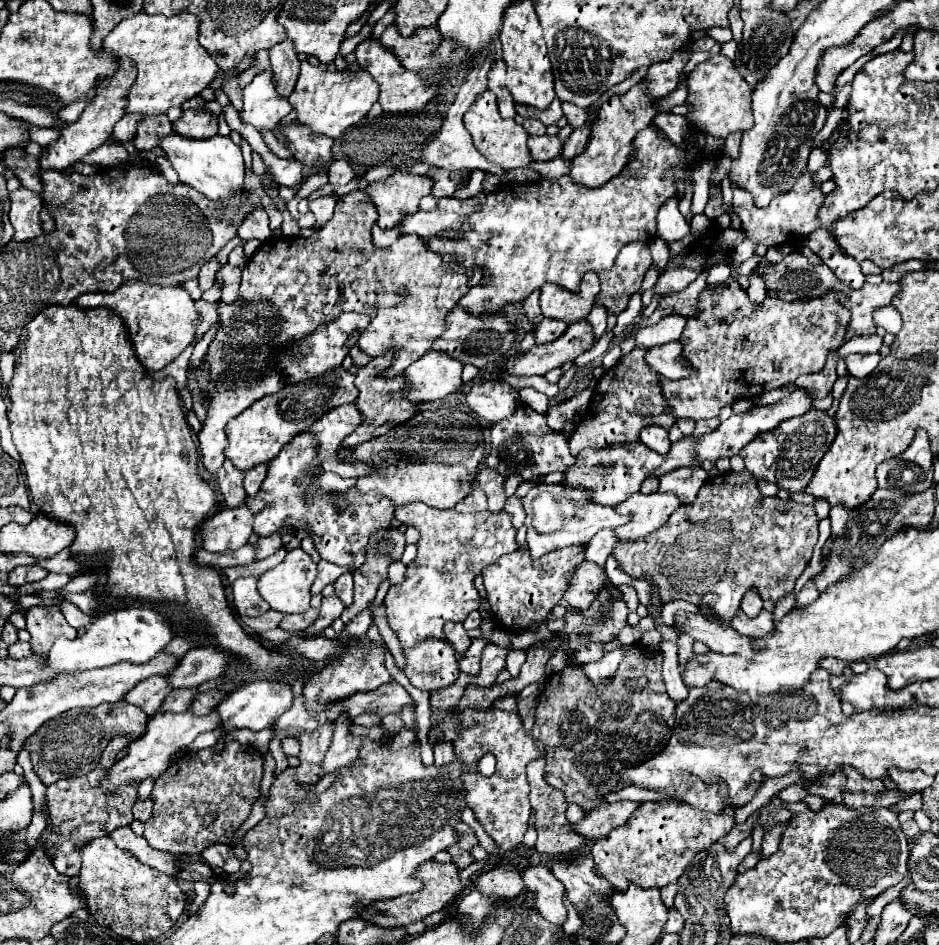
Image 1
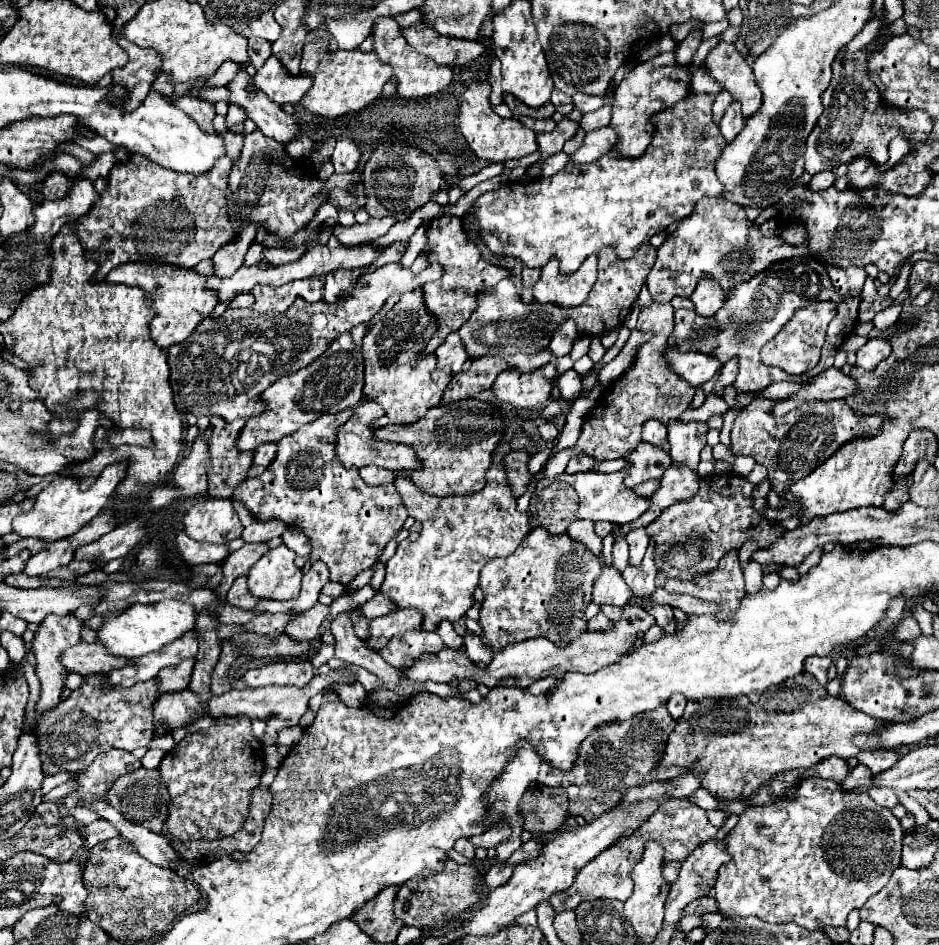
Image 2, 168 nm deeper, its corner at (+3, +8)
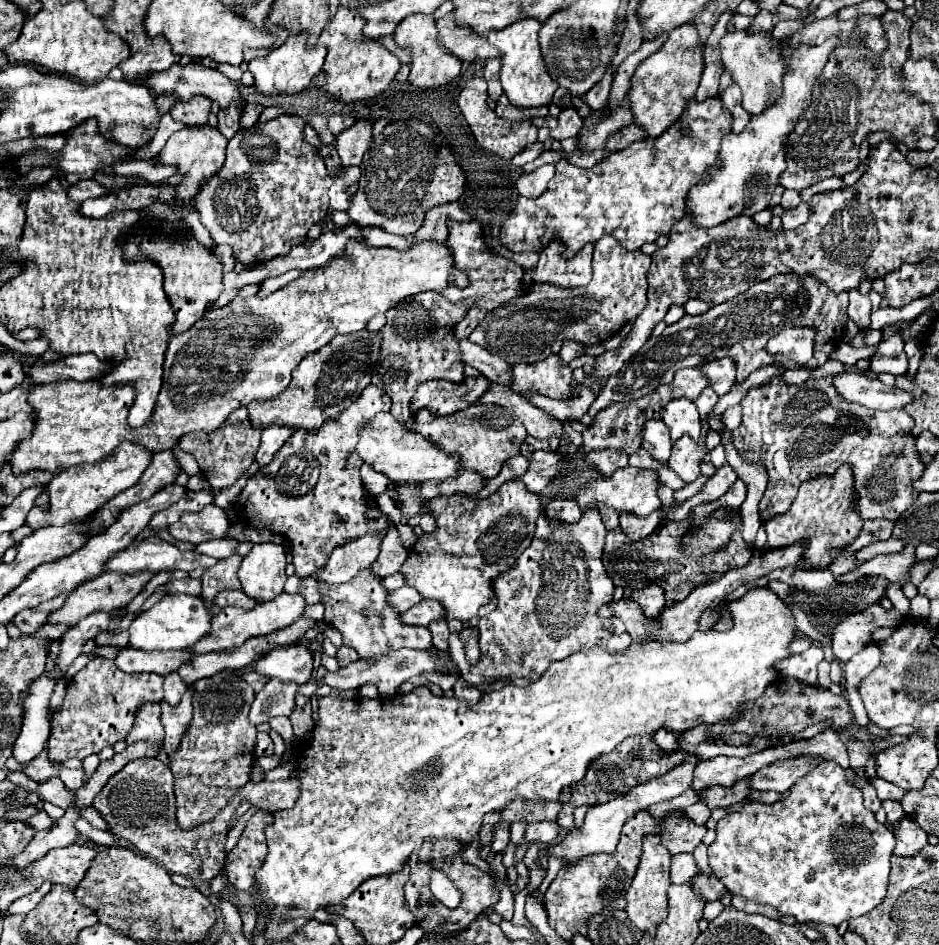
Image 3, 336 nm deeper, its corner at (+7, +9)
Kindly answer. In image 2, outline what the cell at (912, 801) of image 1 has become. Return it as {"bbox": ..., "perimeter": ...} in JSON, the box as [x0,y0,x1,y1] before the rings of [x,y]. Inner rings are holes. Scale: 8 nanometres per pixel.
{"bbox":[867,786,897,810],"perimeter":[[[873,786],[873,788],[869,788],[867,792],[869,792],[869,796],[871,796],[879,806],[883,806],[883,808],[889,808],[889,810],[891,810],[893,806],[897,806],[897,796],[895,796],[895,792],[889,790],[889,788]]]}

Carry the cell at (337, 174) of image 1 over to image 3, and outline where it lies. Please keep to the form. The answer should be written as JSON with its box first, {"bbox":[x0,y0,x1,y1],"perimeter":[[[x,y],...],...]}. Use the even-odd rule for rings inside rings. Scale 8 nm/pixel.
{"bbox":[335,121,373,165],"perimeter":[[[359,121],[353,127],[349,127],[337,135],[335,147],[339,151],[343,165],[359,165],[361,163],[365,151],[369,149],[369,143],[371,143],[371,127],[373,125],[369,121]]]}

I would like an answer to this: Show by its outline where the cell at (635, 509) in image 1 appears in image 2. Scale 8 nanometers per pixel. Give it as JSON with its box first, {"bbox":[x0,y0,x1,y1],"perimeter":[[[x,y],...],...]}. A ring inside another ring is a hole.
{"bbox":[649,464,699,508],"perimeter":[[[671,464],[663,478],[661,488],[649,498],[649,504],[669,508],[679,500],[689,500],[699,488],[699,476],[687,464]]]}

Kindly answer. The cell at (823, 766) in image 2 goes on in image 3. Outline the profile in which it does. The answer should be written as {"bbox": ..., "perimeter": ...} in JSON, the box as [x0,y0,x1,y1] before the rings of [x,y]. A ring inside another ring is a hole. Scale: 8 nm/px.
{"bbox":[749,759,823,793],"perimeter":[[[785,759],[785,763],[773,763],[757,771],[757,775],[751,775],[749,787],[757,791],[783,793],[791,789],[797,779],[803,779],[809,771],[813,771],[817,763],[823,763],[823,759]]]}

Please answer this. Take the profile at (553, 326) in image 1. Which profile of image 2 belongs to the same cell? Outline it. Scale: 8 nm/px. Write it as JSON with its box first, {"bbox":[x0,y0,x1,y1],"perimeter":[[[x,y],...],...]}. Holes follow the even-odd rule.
{"bbox":[549,326,579,356],"perimeter":[[[573,326],[573,334],[571,334],[571,336],[561,336],[561,334],[555,334],[555,336],[551,338],[549,350],[551,350],[555,356],[567,356],[567,354],[571,352],[571,348],[573,348],[573,344],[575,344],[577,336],[579,336],[579,332],[575,330],[575,326]]]}

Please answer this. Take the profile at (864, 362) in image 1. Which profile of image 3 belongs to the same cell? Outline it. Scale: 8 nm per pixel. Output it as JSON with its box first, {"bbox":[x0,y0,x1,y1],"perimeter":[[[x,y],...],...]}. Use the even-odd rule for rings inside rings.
{"bbox":[869,335,907,375],"perimeter":[[[899,335],[877,345],[875,355],[869,359],[869,369],[875,373],[903,375],[907,371],[907,355],[903,351],[903,339]]]}

